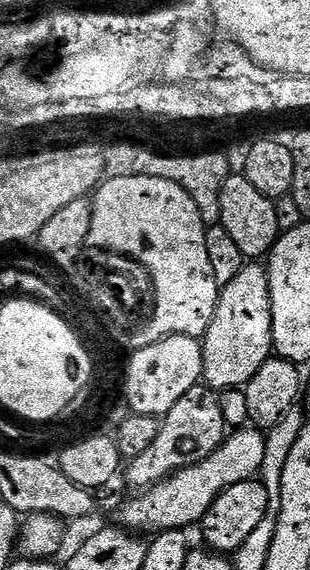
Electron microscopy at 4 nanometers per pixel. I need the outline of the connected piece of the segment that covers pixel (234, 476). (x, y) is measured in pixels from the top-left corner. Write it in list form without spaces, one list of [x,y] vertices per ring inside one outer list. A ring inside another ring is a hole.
[[[250,425],[231,430],[216,453],[183,471],[177,471],[162,483],[135,494],[138,495],[135,499],[130,499],[123,505],[121,522],[138,533],[180,531],[190,529],[193,523],[194,526],[201,524],[212,501],[216,501],[216,497],[224,493],[224,489],[240,485],[240,481],[248,481],[259,474],[264,461],[265,439],[263,432]]]

